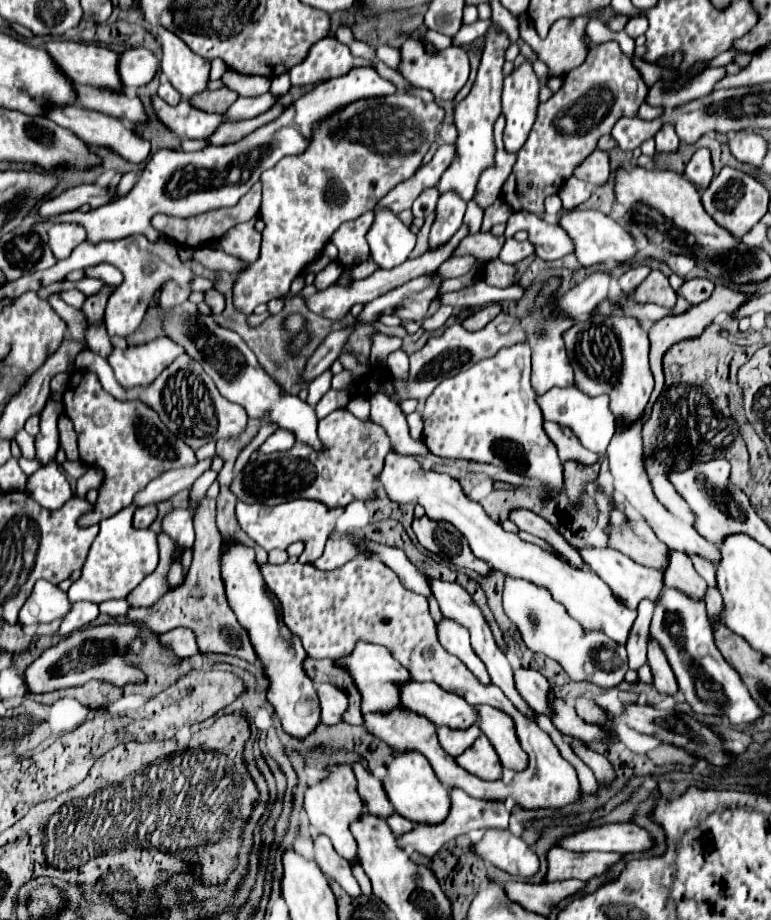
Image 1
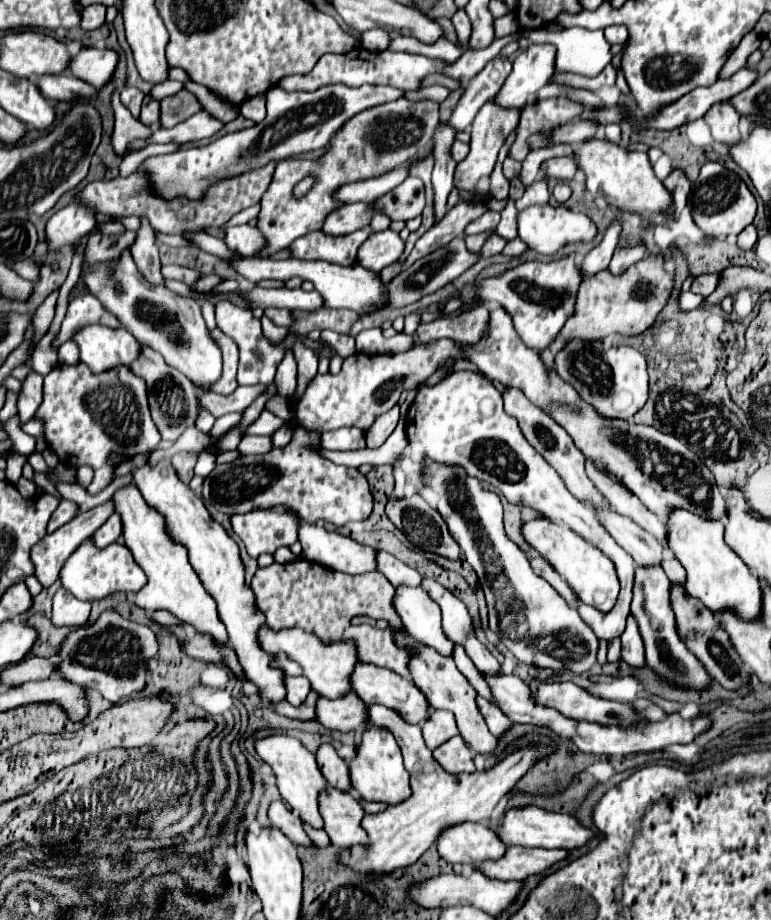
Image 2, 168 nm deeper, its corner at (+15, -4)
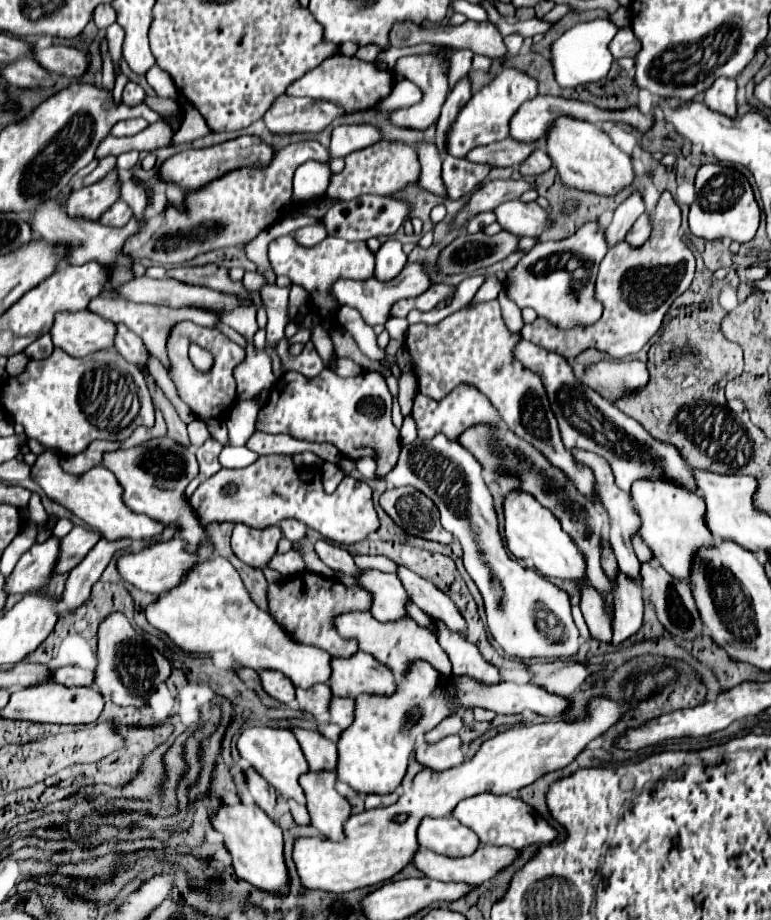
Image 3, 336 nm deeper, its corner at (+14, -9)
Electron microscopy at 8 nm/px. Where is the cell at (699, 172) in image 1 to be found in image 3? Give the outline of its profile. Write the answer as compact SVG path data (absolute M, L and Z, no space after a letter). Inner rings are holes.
M664 191L660 195L660 201L656 205L656 211L654 211L654 219L652 219L652 235L650 239L642 245L642 247L630 247L626 241L620 241L616 243L614 247L608 249L606 257L602 259L600 263L600 273L598 273L598 279L596 279L596 295L598 299L604 303L604 313L602 317L594 323L594 325L588 325L588 327L572 327L572 329L560 329L560 331L554 331L554 325L548 321L548 319L534 319L532 323L524 323L522 327L522 337L538 347L544 347L548 351L554 351L554 353L560 353L562 357L576 357L580 355L582 351L594 347L594 349L600 349L600 351L606 351L610 353L612 357L616 359L622 359L622 357L628 357L628 355L634 355L638 353L648 341L650 337L660 329L662 325L662 319L664 319L664 313L668 311L668 307L672 305L672 301L682 295L690 283L692 283L692 277L694 277L694 255L692 251L686 247L686 243L682 241L682 235L680 235L680 207L676 205L676 201L672 199L672 195L668 191Z

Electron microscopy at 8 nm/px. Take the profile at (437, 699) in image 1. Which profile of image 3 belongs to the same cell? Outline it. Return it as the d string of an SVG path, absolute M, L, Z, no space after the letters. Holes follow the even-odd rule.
M364 651L354 653L348 659L332 659L330 691L338 697L354 699L360 693L392 695L396 691L392 671L378 663Z

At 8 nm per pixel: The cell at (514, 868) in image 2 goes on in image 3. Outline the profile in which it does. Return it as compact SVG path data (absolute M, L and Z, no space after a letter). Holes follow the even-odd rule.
M480 845L478 851L474 851L474 855L466 855L466 857L446 857L446 855L438 855L432 851L416 851L412 865L422 871L426 877L436 879L436 881L444 881L444 883L470 883L470 885L478 885L484 883L488 879L492 879L500 869L504 869L506 865L510 865L516 859L518 851L510 849L510 847L490 847L490 845Z

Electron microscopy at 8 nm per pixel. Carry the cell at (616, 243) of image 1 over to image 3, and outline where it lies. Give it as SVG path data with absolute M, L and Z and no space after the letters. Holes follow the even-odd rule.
M520 199L506 201L494 209L494 215L502 229L524 237L540 235L548 227L546 211L536 201L530 203L524 203Z

